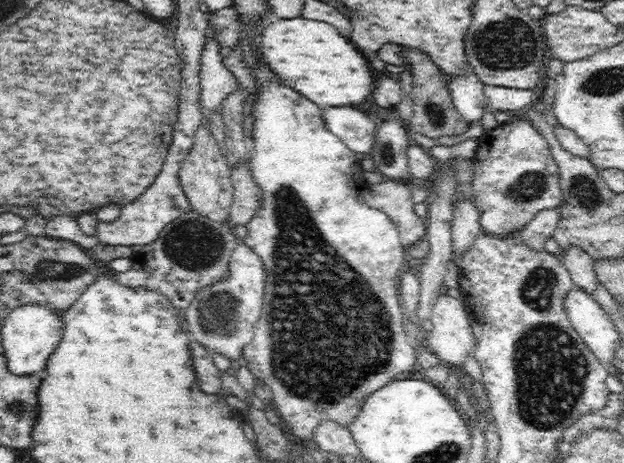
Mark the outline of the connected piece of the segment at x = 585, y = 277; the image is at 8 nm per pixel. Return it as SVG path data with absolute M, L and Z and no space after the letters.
M578 246L568 247L560 256L575 285L589 294L594 293L599 283L595 261Z

